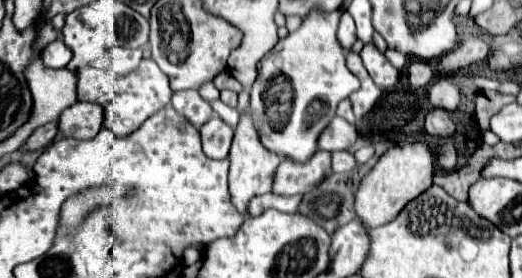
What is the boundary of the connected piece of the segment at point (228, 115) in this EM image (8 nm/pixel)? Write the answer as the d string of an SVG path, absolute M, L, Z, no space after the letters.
M221 99L213 101L211 105L213 105L213 111L215 111L215 113L217 113L217 115L227 123L227 125L231 125L231 127L237 125L237 121L239 121L239 113L237 113L237 109L225 105Z

